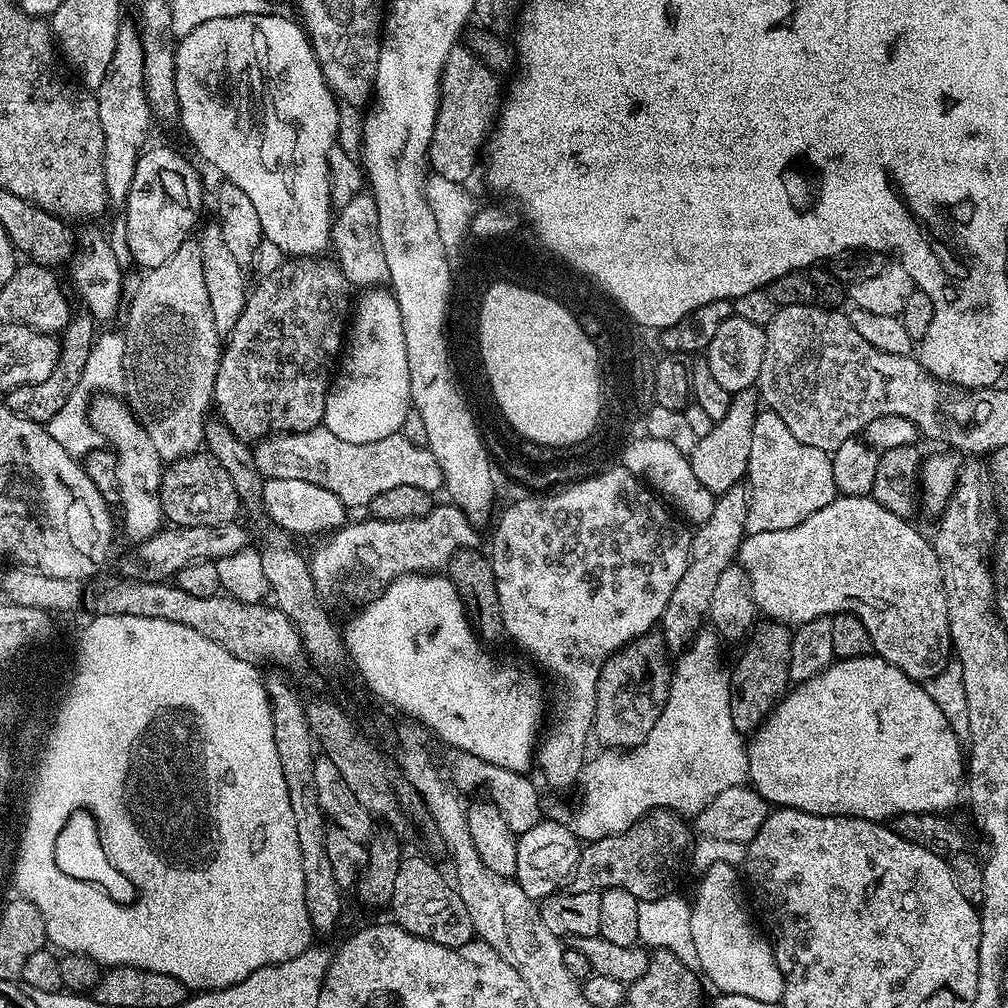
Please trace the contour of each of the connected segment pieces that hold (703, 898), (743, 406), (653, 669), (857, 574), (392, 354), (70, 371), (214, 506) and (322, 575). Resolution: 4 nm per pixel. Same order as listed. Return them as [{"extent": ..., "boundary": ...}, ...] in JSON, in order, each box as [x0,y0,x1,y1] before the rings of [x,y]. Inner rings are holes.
[{"extent":[688,864,784,1005],"boundary":[[[712,864],[705,870],[704,877],[696,888],[696,897],[691,897],[692,913],[688,921],[690,934],[694,938],[694,950],[698,950],[699,971],[706,980],[708,975],[708,980],[717,988],[717,993],[746,994],[746,998],[759,998],[762,1002],[774,1002],[779,1005],[784,999],[782,970],[778,970],[776,953],[765,933],[759,927],[756,929],[748,917],[748,908],[740,897],[740,884],[742,888],[741,877],[740,880],[736,877],[736,872],[730,865]]]},{"extent":[690,391,758,494],"boundary":[[[755,391],[738,392],[733,395],[726,418],[715,421],[710,434],[699,437],[690,459],[698,482],[714,494],[730,490],[748,475],[750,462],[750,438],[754,434],[754,418],[758,411],[758,396]]]},{"extent":[591,630,673,750],"boundary":[[[651,630],[645,636],[639,636],[637,640],[631,640],[625,648],[619,648],[612,656],[608,657],[606,672],[610,677],[620,676],[620,680],[608,680],[602,678],[596,683],[596,713],[592,715],[591,735],[604,750],[631,750],[654,730],[654,722],[658,722],[658,714],[666,706],[666,698],[670,694],[672,685],[673,661],[670,659],[670,649],[664,642],[664,637],[659,631]]]},{"extent":[738,495,952,681],"boundary":[[[837,495],[836,499],[830,502],[830,506],[822,506],[822,510],[810,514],[810,518],[806,518],[801,524],[790,530],[766,530],[765,532],[754,532],[745,535],[740,544],[738,560],[745,574],[748,575],[748,579],[752,581],[752,600],[756,603],[757,609],[769,620],[777,620],[779,624],[799,626],[810,622],[812,619],[833,617],[838,612],[854,614],[860,619],[862,626],[866,626],[866,634],[870,634],[873,653],[881,656],[886,662],[898,666],[898,670],[905,672],[911,680],[929,681],[932,677],[943,672],[945,665],[950,660],[952,639],[948,629],[944,579],[942,578],[936,549],[932,547],[931,539],[927,535],[924,537],[912,525],[912,522],[898,514],[890,514],[890,510],[886,510],[886,506],[882,506],[871,496]]]},{"extent":[323,286,412,442],"boundary":[[[377,286],[361,291],[354,304],[354,311],[350,316],[350,327],[346,332],[346,343],[342,348],[342,359],[338,364],[338,371],[334,376],[328,397],[326,398],[326,410],[324,411],[323,427],[334,434],[334,438],[342,438],[342,442],[378,442],[378,438],[395,436],[401,431],[406,422],[406,414],[412,408],[412,395],[410,394],[410,366],[406,358],[406,334],[402,334],[402,310],[398,310],[398,302],[395,295],[387,287]]]},{"extent":[3,310,98,425],"boundary":[[[80,310],[80,313],[77,311],[59,337],[60,357],[54,370],[50,370],[50,378],[46,378],[46,382],[18,386],[3,393],[4,405],[10,410],[14,410],[14,414],[18,414],[22,418],[32,420],[36,424],[47,425],[48,420],[52,419],[54,414],[58,414],[58,410],[65,405],[70,394],[73,394],[74,388],[78,386],[83,370],[86,369],[88,352],[98,336],[96,328],[98,328],[97,321],[93,320],[87,311]]]},{"extent":[160,450,242,528],"boundary":[[[207,450],[173,460],[163,469],[160,501],[164,507],[165,521],[177,528],[231,524],[242,511],[240,495],[238,490],[234,490],[234,482],[226,466],[222,466],[222,462],[218,462],[218,458],[211,456]]]},{"extent":[310,502,480,596],"boundary":[[[451,502],[437,503],[422,518],[386,522],[363,518],[357,524],[345,523],[310,556],[312,577],[317,582],[341,584],[340,592],[352,596],[367,588],[383,590],[390,581],[409,574],[436,574],[447,569],[450,558],[461,548],[476,548],[480,536],[468,521],[469,513]]]}]

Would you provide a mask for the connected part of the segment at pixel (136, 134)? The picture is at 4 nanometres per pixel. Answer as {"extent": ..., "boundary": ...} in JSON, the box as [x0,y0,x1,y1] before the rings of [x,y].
{"extent":[94,23,154,206],"boundary":[[[121,23],[118,42],[114,42],[114,58],[110,58],[106,78],[102,78],[94,95],[98,102],[98,122],[102,122],[104,181],[108,199],[113,205],[120,206],[128,199],[136,163],[140,153],[146,148],[144,139],[148,136],[148,127],[154,124],[144,89],[144,43],[135,23]]]}

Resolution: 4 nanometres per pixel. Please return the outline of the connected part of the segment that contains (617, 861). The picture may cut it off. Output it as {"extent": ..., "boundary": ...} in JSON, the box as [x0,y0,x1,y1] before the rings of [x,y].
{"extent":[570,808,693,902],"boundary":[[[656,808],[622,834],[585,843],[570,877],[571,891],[601,893],[605,888],[621,888],[630,890],[641,902],[670,895],[680,884],[688,843],[693,836],[690,828],[688,833],[684,820],[683,815],[669,812],[667,808]]]}

